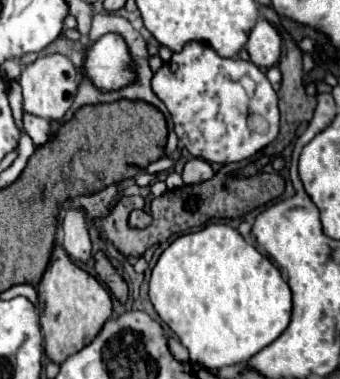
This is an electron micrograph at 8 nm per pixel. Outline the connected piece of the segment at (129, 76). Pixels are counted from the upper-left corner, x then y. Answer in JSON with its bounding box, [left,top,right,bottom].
[82,33,138,93]

